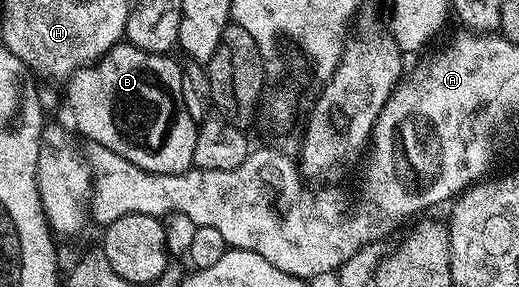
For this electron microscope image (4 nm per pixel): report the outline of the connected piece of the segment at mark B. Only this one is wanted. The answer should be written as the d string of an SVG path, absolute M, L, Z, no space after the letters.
M121 41L109 49L101 59L79 67L67 80L66 107L76 122L76 127L85 135L88 143L97 143L118 157L126 157L138 169L150 173L183 175L193 170L194 141L198 120L186 113L186 101L182 101L182 67L168 59L167 54L150 53L138 49L133 43Z

